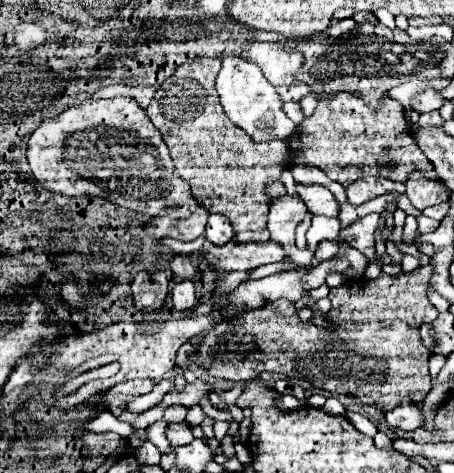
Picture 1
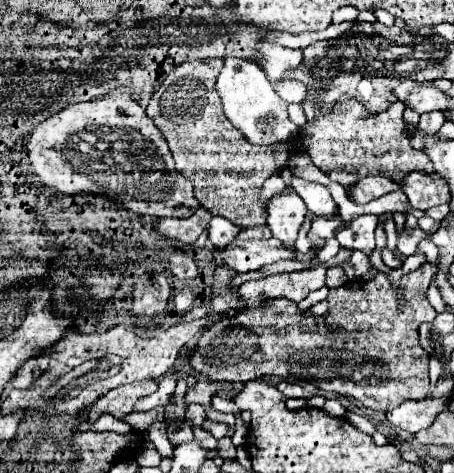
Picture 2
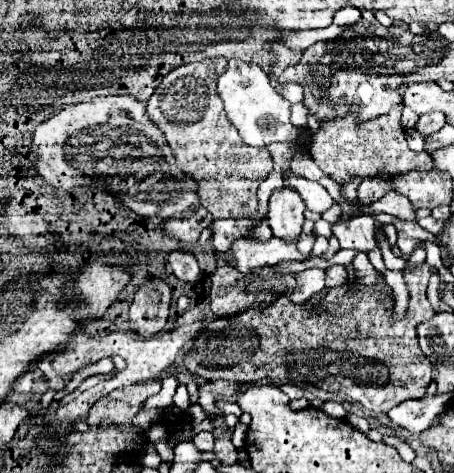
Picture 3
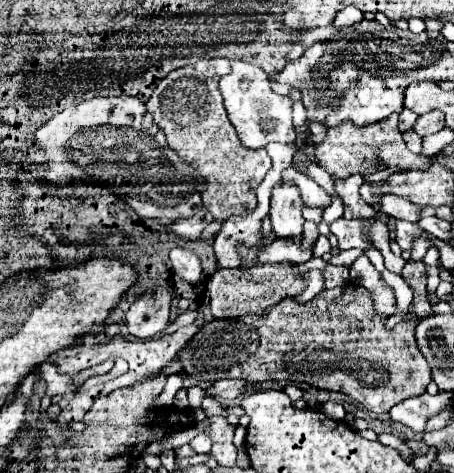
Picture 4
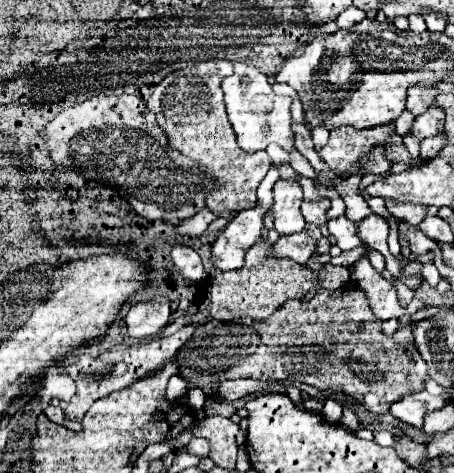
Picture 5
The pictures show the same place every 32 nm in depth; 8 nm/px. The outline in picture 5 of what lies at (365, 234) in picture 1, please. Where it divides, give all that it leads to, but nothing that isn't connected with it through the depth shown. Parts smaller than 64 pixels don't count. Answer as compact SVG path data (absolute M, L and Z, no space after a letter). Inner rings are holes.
M344 216L328 222L330 234L336 238L336 246L340 250L352 250L352 248L364 248L366 244L358 236L358 222L352 222Z

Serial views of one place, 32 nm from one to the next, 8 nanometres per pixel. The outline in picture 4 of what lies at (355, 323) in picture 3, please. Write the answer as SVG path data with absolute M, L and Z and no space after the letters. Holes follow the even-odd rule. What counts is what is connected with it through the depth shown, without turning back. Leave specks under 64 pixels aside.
M410 260L402 270L402 276L414 292L414 300L410 306L412 314L416 316L398 322L392 330L386 328L388 318L376 312L370 292L366 288L360 288L358 284L348 282L346 286L320 292L312 302L306 304L298 304L290 298L284 298L264 316L248 314L242 318L224 318L206 322L192 338L192 342L182 350L180 354L182 368L186 374L194 376L204 384L212 384L220 378L248 380L248 382L262 382L266 378L278 382L306 382L320 390L342 392L352 400L360 402L366 410L372 410L376 414L388 412L400 400L424 394L426 386L432 380L428 362L424 360L414 336L416 324L426 316L432 316L430 312L432 304L426 300L426 280L428 280L426 264Z

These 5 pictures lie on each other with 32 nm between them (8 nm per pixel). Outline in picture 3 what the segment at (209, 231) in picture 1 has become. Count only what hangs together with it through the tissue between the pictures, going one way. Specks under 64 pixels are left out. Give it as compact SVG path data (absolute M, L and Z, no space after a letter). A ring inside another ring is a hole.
M212 220L212 246L218 254L226 254L236 238L242 238L250 232L246 220Z

